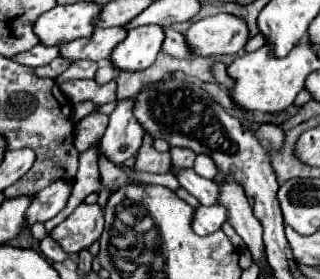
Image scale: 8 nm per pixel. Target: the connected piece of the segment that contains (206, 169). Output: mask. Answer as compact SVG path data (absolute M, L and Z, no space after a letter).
M199 154L199 156L195 158L195 166L193 166L193 170L195 170L199 176L203 176L203 178L210 180L213 180L215 174L217 174L215 162L213 162L207 154Z

